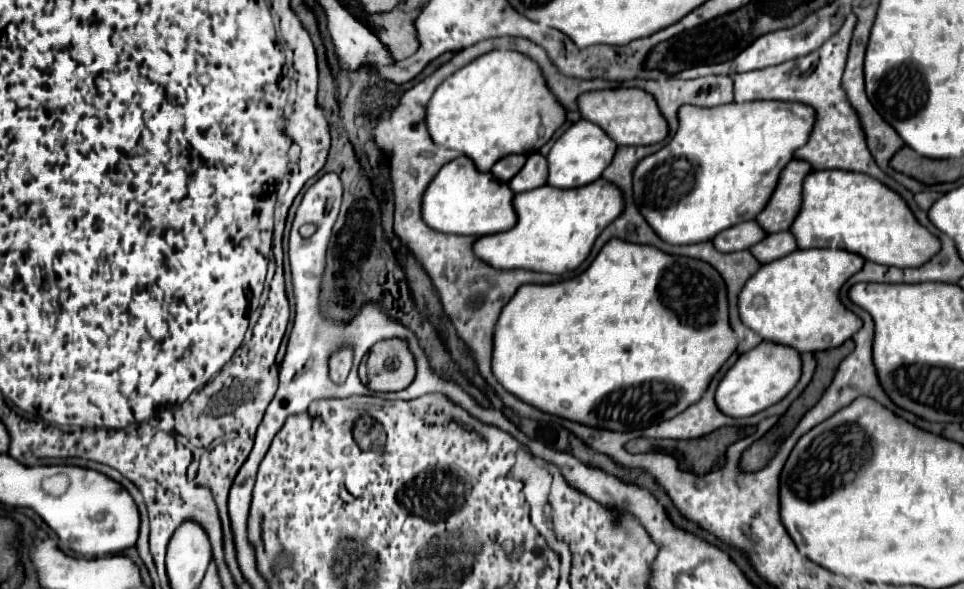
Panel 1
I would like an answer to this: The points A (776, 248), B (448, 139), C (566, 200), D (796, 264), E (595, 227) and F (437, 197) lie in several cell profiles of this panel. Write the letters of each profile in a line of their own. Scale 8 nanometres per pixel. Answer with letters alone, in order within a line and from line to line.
A
B
C E
D
F

